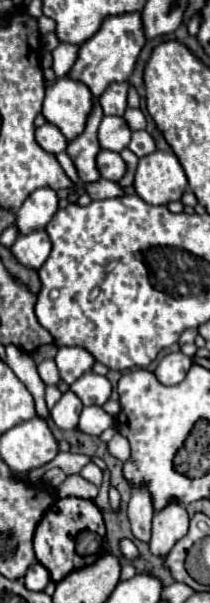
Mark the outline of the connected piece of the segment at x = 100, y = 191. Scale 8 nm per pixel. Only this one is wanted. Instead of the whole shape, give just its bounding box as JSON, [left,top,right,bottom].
[86,180,126,200]

